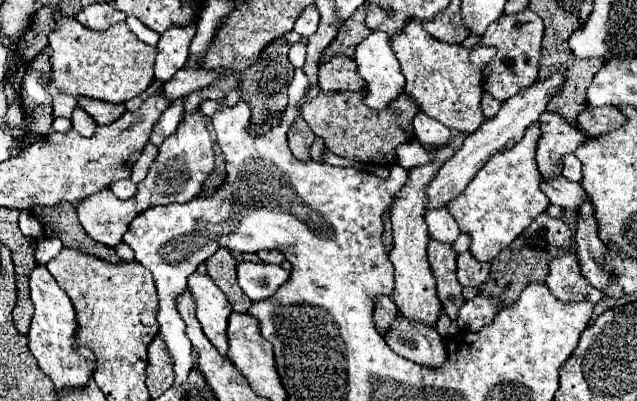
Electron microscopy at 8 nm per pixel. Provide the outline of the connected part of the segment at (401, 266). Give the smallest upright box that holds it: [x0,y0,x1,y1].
[389,163,441,325]

